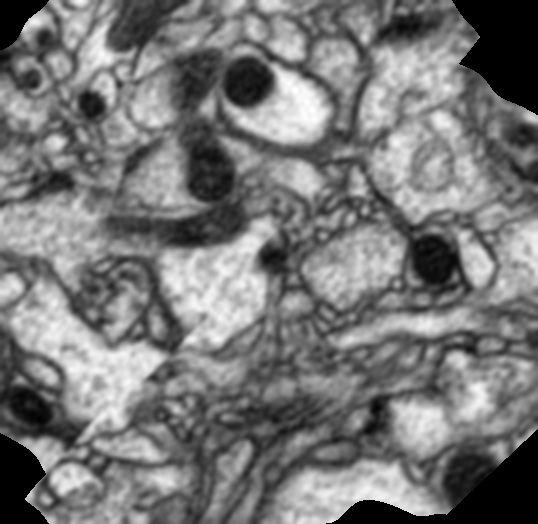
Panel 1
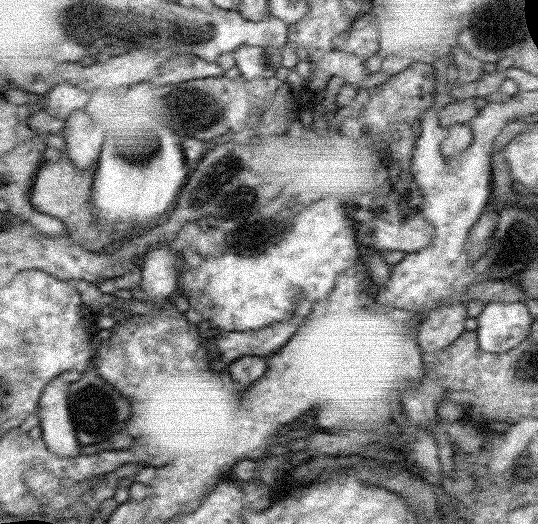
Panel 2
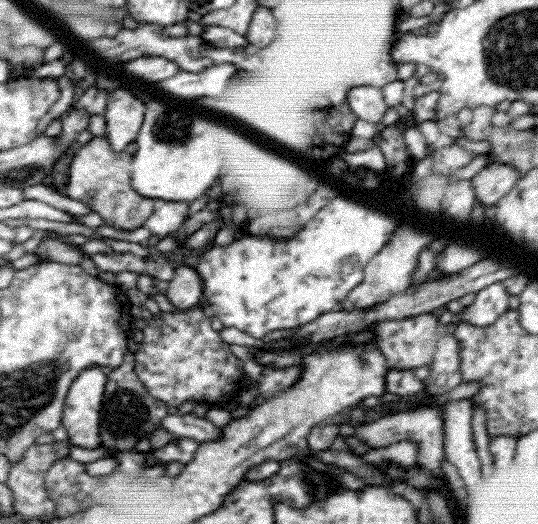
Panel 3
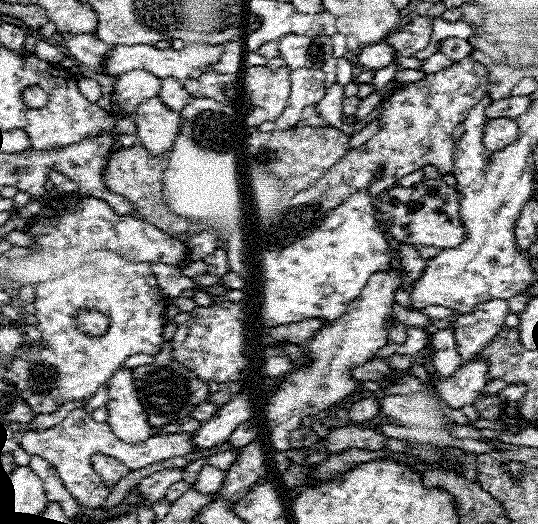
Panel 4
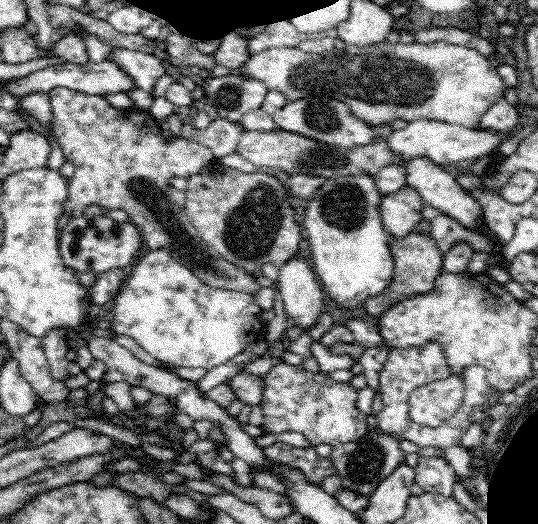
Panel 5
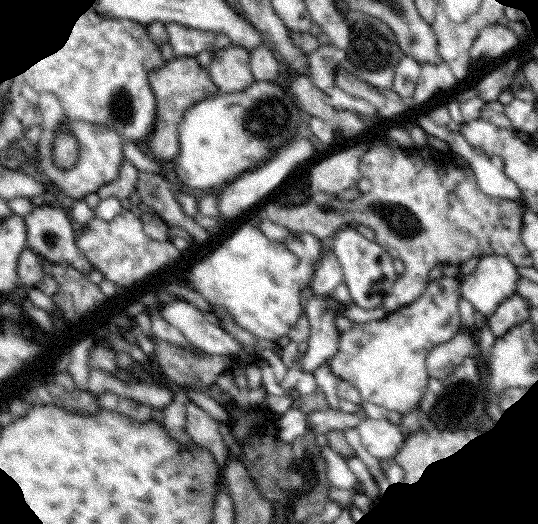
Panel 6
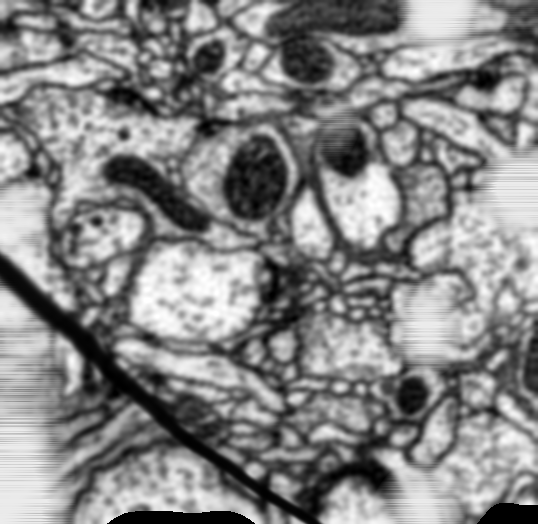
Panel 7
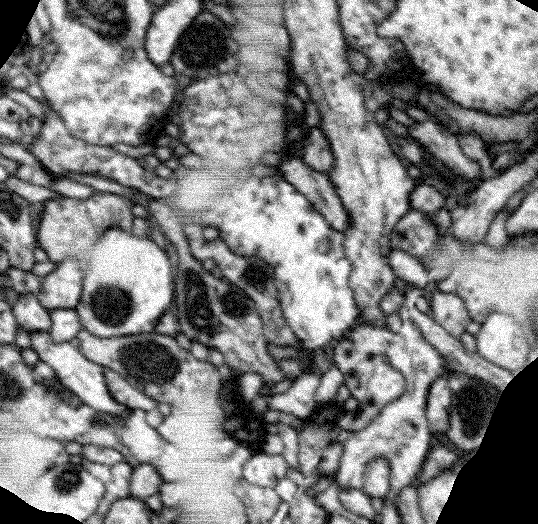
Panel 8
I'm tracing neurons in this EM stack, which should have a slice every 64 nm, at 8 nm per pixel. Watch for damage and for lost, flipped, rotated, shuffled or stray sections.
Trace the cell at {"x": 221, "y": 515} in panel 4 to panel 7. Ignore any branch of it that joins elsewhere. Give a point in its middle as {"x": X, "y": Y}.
{"x": 354, "y": 523}

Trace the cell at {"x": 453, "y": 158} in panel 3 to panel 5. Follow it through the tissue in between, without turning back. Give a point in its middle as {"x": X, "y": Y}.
{"x": 10, "y": 122}

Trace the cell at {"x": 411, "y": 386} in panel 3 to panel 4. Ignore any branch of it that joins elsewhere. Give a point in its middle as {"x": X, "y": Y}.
{"x": 378, "y": 370}

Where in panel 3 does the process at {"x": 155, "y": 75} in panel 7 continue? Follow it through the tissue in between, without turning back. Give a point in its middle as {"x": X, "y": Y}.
{"x": 368, "y": 104}

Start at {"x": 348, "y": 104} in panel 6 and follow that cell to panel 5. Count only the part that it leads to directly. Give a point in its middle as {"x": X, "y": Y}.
{"x": 303, "y": 187}

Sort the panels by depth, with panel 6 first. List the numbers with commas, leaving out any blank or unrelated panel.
6, 7, 5, 1, 4, 2, 8, 3

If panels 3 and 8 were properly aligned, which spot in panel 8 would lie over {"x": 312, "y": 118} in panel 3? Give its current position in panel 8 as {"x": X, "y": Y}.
{"x": 228, "y": 432}

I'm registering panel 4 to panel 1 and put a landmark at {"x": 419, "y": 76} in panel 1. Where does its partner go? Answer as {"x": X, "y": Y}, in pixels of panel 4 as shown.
{"x": 79, "y": 247}

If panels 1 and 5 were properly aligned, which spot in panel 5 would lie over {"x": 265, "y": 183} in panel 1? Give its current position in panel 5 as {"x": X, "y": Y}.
{"x": 278, "y": 282}

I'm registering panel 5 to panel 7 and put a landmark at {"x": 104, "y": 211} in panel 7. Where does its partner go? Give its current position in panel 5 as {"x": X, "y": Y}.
{"x": 108, "y": 220}

